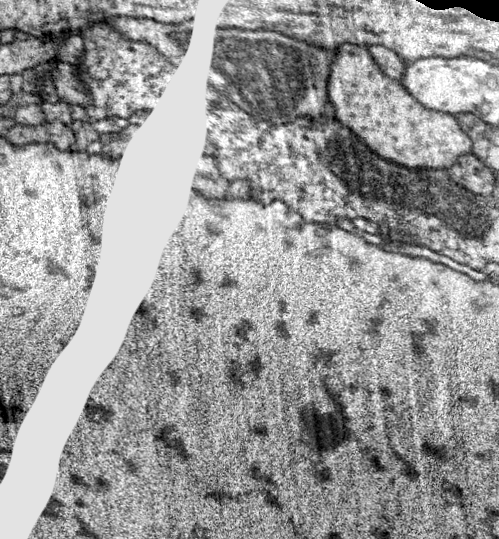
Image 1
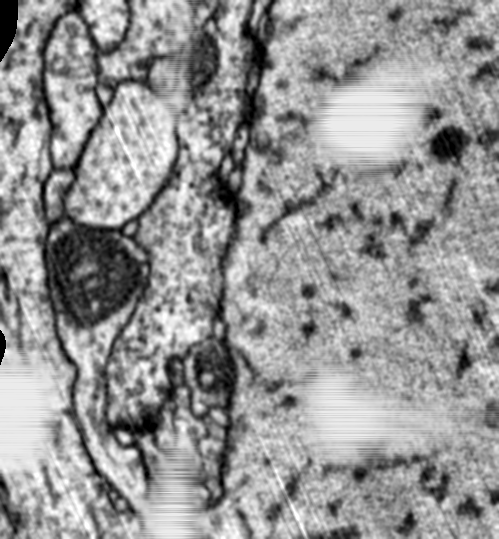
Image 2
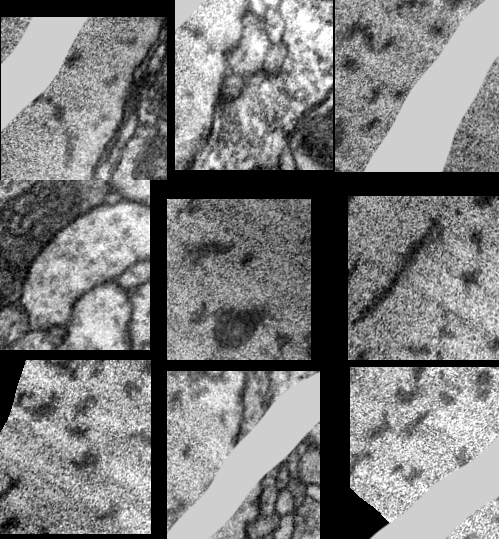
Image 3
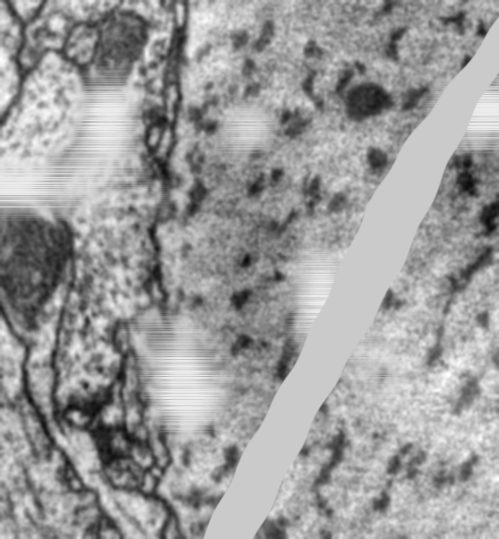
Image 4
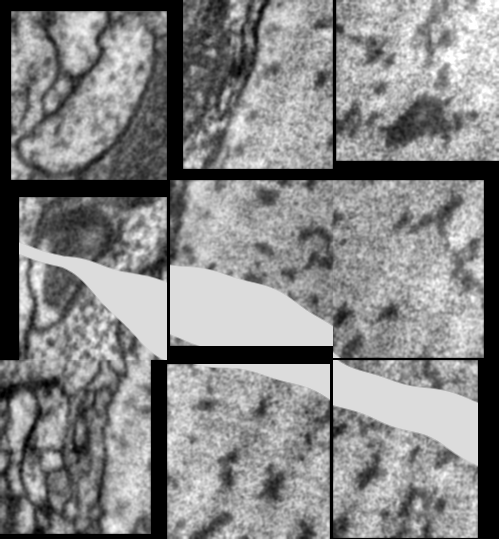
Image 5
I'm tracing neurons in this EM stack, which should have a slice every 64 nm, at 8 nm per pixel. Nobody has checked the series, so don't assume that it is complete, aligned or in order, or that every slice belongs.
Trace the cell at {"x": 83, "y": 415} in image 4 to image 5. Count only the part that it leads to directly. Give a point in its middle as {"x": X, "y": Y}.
{"x": 24, "y": 413}

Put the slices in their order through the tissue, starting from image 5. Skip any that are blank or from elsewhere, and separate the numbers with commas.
5, 3, 1, 4, 2

